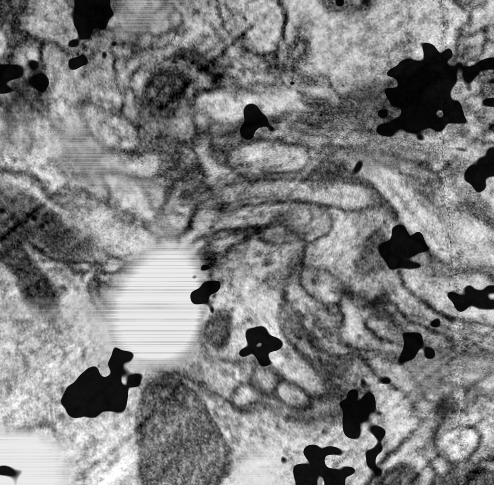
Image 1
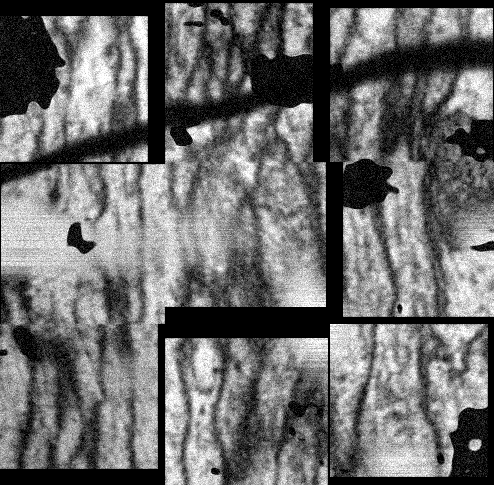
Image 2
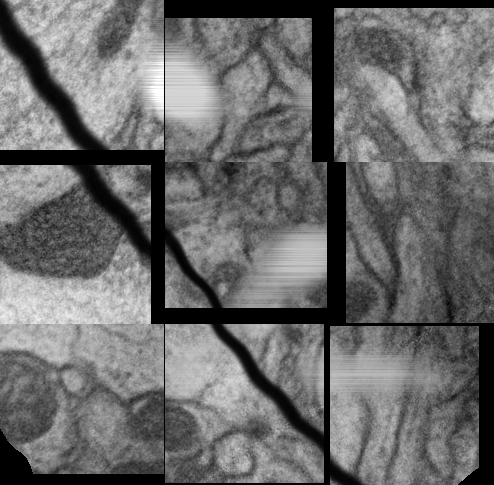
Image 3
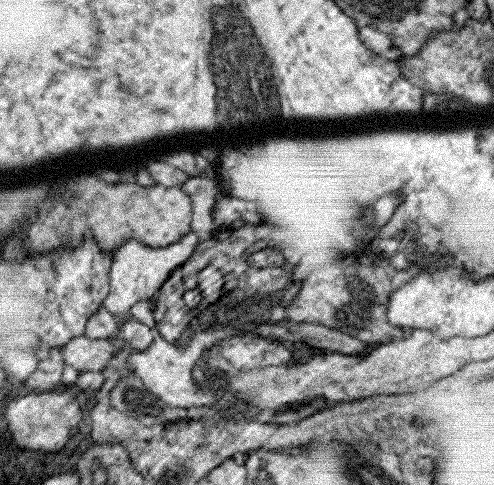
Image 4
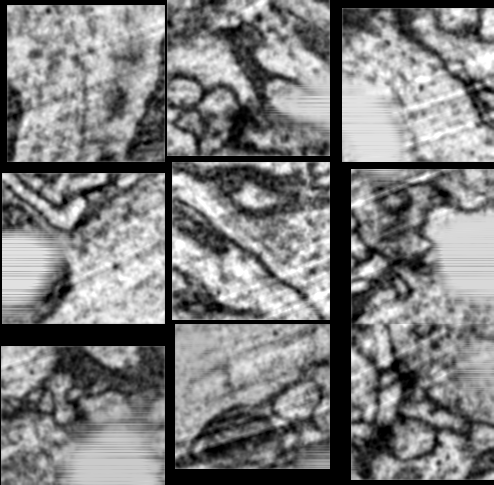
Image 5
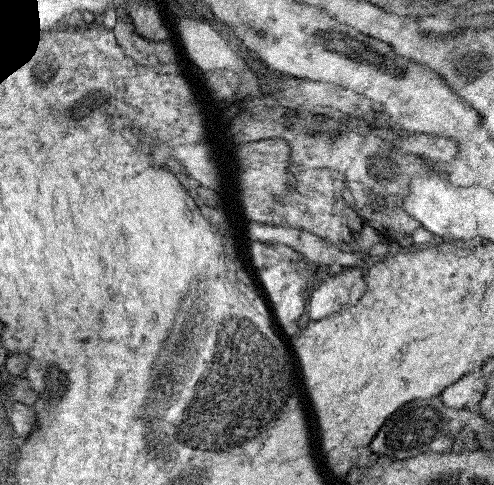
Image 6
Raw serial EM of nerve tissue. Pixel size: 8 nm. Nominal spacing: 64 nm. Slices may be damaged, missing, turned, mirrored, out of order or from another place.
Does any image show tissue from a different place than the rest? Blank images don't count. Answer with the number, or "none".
2

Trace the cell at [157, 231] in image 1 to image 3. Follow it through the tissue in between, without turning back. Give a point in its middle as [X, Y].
[243, 87]

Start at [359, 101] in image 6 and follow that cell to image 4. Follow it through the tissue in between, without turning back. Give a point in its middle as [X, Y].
[235, 355]

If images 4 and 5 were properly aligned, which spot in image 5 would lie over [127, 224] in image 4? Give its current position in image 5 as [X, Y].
[477, 43]

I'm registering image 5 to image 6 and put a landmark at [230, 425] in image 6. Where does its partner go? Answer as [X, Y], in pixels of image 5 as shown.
[12, 319]

